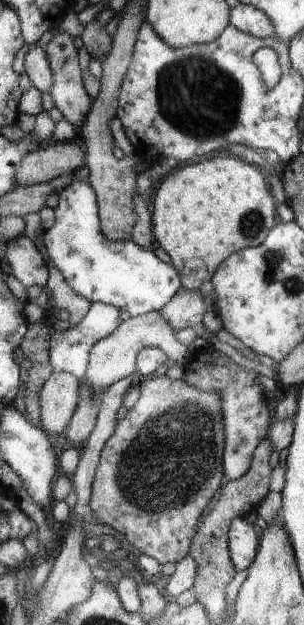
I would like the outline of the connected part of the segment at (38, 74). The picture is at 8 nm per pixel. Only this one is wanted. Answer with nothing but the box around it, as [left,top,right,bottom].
[25,46,56,94]

